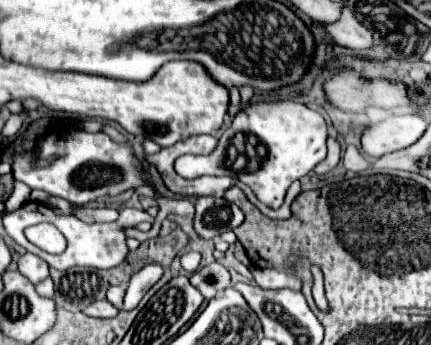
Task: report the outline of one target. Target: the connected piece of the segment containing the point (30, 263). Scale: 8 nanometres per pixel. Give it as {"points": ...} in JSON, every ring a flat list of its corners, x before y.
{"points":[[26,252,24,256,20,256,20,260,18,260,18,270,20,270,20,274,24,274,32,284,48,278,48,264,46,264,42,258,38,258,38,256,30,254,30,252]]}

